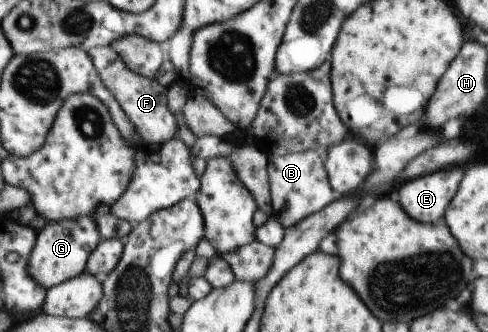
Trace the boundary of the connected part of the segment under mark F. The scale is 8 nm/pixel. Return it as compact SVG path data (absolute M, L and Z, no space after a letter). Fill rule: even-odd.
M110 46L94 47L88 51L88 55L92 58L102 83L114 95L124 113L132 121L143 145L157 146L178 137L177 115L172 114L168 109L168 88L162 86L156 79L149 80L147 77L132 73Z

